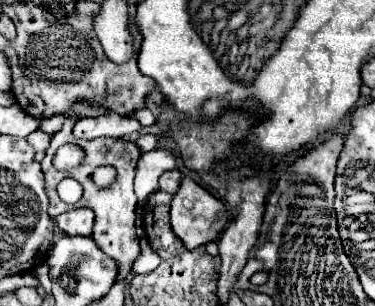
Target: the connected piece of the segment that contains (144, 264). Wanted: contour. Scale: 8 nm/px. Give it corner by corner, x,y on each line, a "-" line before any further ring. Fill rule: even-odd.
142,224
138,226
138,236
140,236
140,248
142,248
142,254
140,254
138,260
134,262
132,272
134,272
134,274
146,274
146,272
152,272
152,270
160,264
160,260
158,260
156,252
154,252
154,250
150,248
150,244
148,244
146,234
144,234
144,230
142,230

